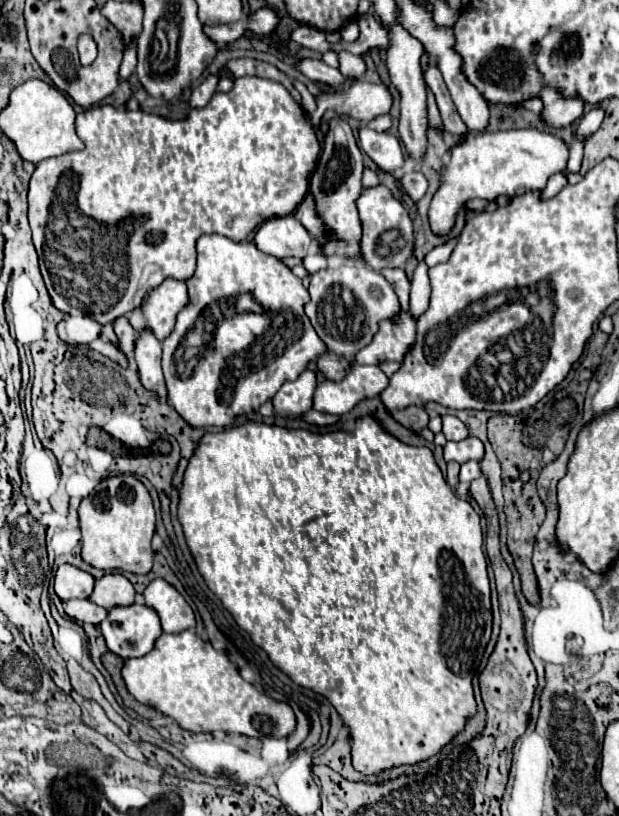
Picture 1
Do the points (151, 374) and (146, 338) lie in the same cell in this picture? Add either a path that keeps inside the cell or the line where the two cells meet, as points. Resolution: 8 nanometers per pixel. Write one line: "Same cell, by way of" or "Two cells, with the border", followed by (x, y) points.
Same cell, by way of (152, 356)

